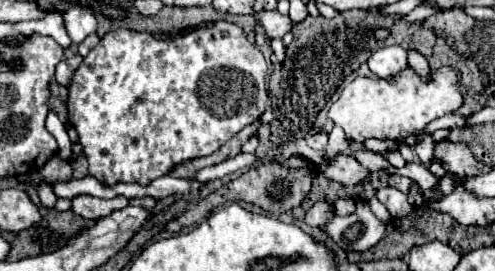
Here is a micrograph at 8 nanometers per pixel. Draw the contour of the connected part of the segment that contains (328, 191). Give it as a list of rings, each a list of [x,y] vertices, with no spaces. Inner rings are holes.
[[[315,178],[315,182],[313,182],[313,188],[311,188],[311,192],[305,196],[305,200],[301,202],[301,206],[297,206],[297,208],[293,208],[293,216],[295,218],[305,218],[305,212],[317,202],[317,200],[329,200],[329,202],[333,202],[337,196],[351,196],[351,198],[355,198],[355,200],[359,200],[361,198],[361,194],[357,194],[353,188],[343,188],[341,184],[337,184],[337,182],[331,182],[331,180],[327,180],[327,178]]]

